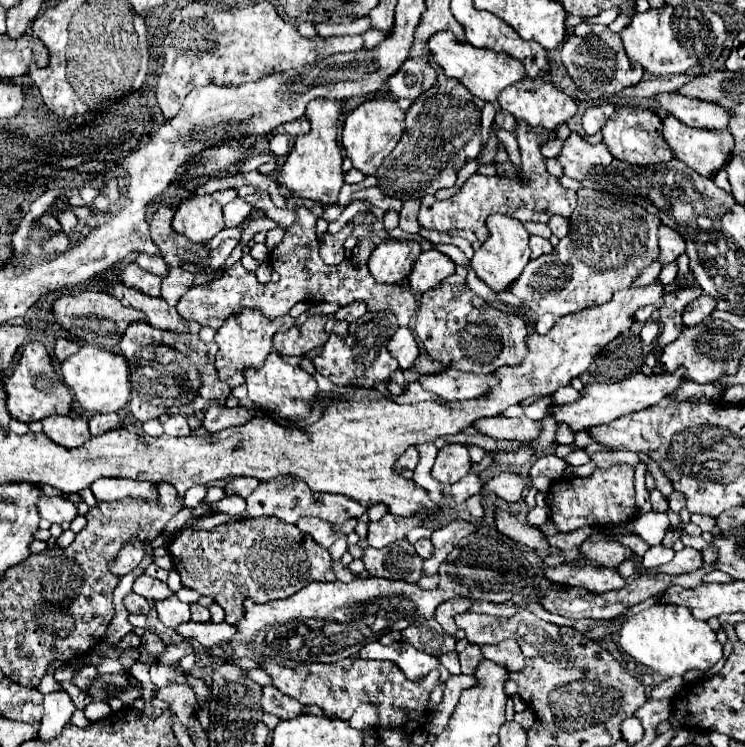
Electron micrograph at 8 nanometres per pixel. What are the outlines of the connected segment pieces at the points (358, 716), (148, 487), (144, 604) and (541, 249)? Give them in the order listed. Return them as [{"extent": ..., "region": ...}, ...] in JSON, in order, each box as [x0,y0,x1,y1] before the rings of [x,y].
[{"extent":[349,704,379,730],"region":[[[359,704],[355,714],[349,718],[349,724],[357,730],[367,730],[371,724],[379,724],[379,712],[375,704]]]},{"extent":[91,478,159,502],"region":[[[103,478],[93,482],[91,492],[101,502],[113,502],[123,498],[143,498],[143,500],[159,500],[159,490],[155,482],[135,482],[135,480],[123,480],[123,478]]]},{"extent":[123,592,151,614],"region":[[[131,592],[129,596],[125,596],[123,604],[125,604],[125,608],[127,608],[131,614],[149,614],[149,610],[151,610],[149,602],[147,602],[143,596],[135,594],[135,592]]]},{"extent":[531,236,553,258],"region":[[[531,236],[531,256],[533,256],[533,258],[537,258],[537,256],[541,256],[541,254],[547,254],[547,252],[551,252],[551,250],[553,250],[553,246],[551,246],[549,240],[539,238],[539,236]]]}]

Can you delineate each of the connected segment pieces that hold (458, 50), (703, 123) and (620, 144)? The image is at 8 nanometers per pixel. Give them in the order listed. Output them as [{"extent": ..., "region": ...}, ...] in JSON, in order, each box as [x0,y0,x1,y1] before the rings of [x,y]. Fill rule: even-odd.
[{"extent":[427,30,523,110],"region":[[[441,30],[435,36],[431,36],[431,40],[427,42],[433,60],[443,68],[447,78],[455,78],[459,80],[473,96],[495,104],[495,110],[499,110],[497,104],[497,94],[519,82],[523,78],[523,64],[519,64],[519,60],[505,56],[505,52],[495,52],[495,50],[487,50],[487,48],[475,48],[467,42],[461,42],[455,38],[455,34],[451,30]]]},{"extent":[653,92,729,128],"region":[[[663,92],[653,96],[669,114],[693,128],[727,128],[729,110],[719,108],[719,104],[711,104],[699,98],[689,98],[679,92]]]},{"extent":[601,106,673,166],"region":[[[639,106],[637,108],[619,108],[611,116],[611,120],[607,120],[607,124],[601,128],[601,134],[603,134],[603,142],[607,144],[609,152],[627,164],[647,166],[647,164],[669,162],[673,158],[671,148],[661,138],[661,120],[649,108],[639,108]]]}]

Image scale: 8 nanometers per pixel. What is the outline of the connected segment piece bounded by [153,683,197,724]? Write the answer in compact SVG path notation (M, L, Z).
M186 683L173 684L173 686L167 686L167 688L157 688L153 694L155 694L155 698L165 700L169 704L169 710L183 724L187 724L187 716L194 714L197 700L193 690Z

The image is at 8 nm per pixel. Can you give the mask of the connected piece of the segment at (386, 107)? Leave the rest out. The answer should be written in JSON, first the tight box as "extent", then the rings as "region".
{"extent":[341,100,405,176],"region":[[[369,100],[361,106],[357,106],[343,124],[343,138],[341,144],[345,148],[347,158],[353,162],[353,168],[361,170],[365,176],[377,174],[383,160],[393,152],[397,142],[403,136],[403,124],[405,124],[405,112],[399,108],[395,100]]]}

